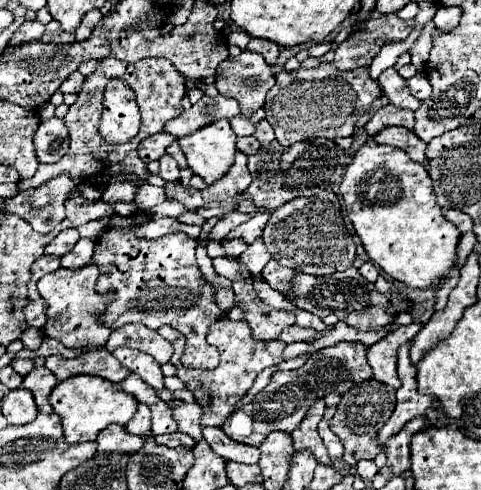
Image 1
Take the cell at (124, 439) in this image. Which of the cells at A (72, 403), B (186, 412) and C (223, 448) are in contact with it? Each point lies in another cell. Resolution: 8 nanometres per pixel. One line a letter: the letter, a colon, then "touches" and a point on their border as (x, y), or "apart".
A: touches (106, 427)
B: apart
C: apart

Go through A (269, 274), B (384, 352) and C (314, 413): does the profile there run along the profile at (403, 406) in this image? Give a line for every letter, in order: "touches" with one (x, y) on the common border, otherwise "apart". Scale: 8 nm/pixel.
A: apart
B: touches (396, 362)
C: apart

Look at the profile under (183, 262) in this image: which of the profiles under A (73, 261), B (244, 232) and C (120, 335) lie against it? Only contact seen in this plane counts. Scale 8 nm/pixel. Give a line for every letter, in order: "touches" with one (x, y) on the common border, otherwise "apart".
A: touches (93, 252)
B: apart
C: touches (136, 323)

